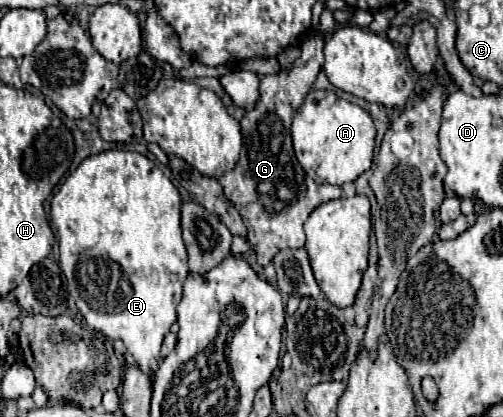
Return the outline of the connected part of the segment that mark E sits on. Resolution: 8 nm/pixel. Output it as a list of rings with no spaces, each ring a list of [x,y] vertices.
[[[126,149],[103,151],[103,153],[87,157],[65,179],[65,183],[59,187],[59,191],[55,193],[55,197],[51,201],[51,221],[53,221],[55,229],[57,229],[57,239],[59,239],[59,253],[61,253],[59,255],[59,265],[61,265],[63,273],[65,273],[65,277],[67,277],[67,289],[69,289],[71,297],[75,299],[77,309],[81,311],[81,315],[85,317],[85,321],[87,321],[87,325],[91,329],[101,331],[111,341],[121,339],[125,343],[127,351],[133,355],[135,365],[143,373],[147,373],[151,377],[151,385],[153,385],[155,371],[161,365],[159,349],[161,349],[163,337],[169,333],[169,327],[177,319],[175,307],[179,305],[179,301],[183,297],[183,283],[185,283],[185,279],[189,275],[189,269],[187,269],[187,251],[185,251],[185,245],[183,245],[183,239],[181,239],[181,199],[179,199],[179,191],[175,189],[175,185],[163,174],[163,171],[153,161],[149,161],[145,155]]]

